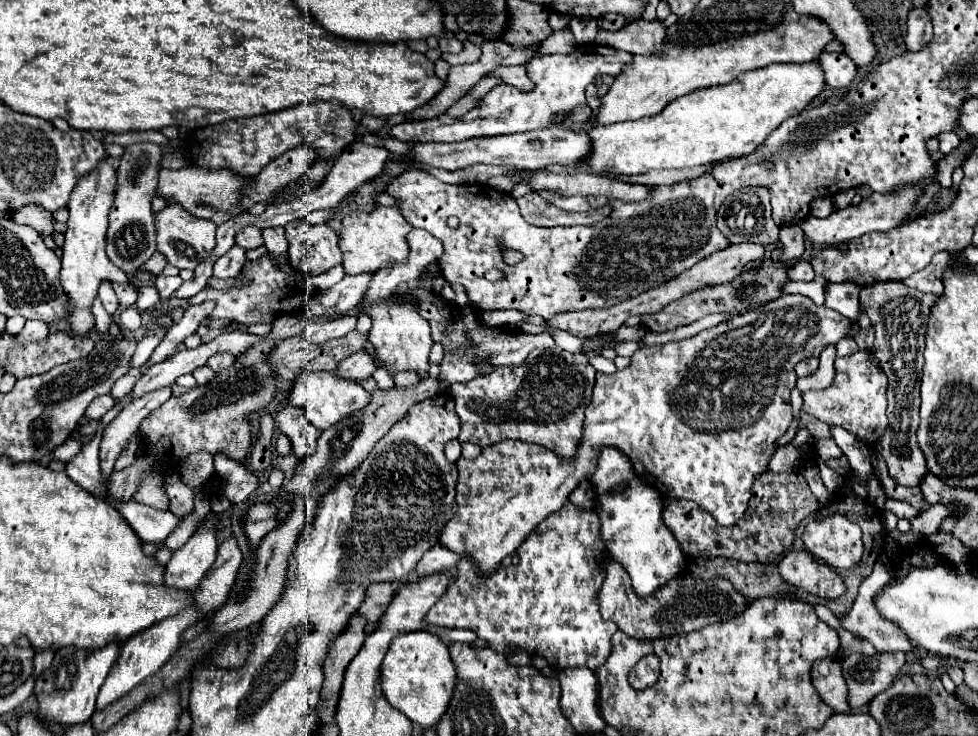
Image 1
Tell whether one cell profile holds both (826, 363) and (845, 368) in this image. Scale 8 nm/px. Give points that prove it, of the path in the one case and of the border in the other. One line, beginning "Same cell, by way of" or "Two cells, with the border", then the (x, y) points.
Two cells, with the border (803, 394), (805, 394), (806, 391), (822, 390), (823, 388), (826, 388), (827, 386), (830, 386), (832, 384), (835, 375), (834, 363), (837, 357)

